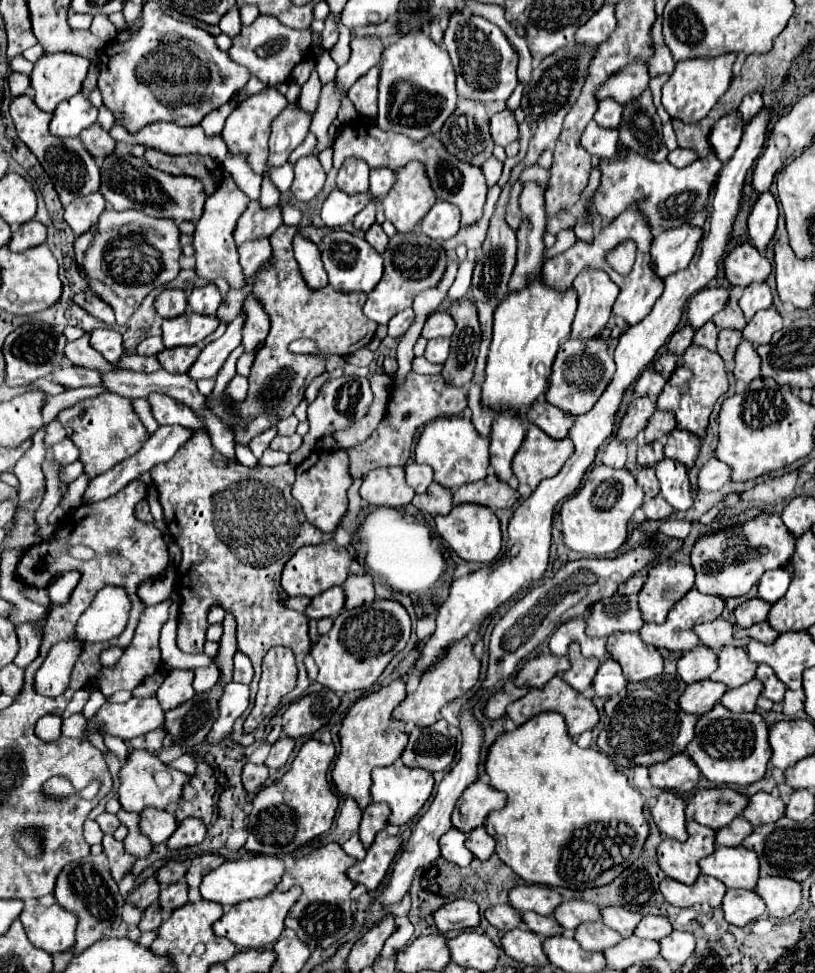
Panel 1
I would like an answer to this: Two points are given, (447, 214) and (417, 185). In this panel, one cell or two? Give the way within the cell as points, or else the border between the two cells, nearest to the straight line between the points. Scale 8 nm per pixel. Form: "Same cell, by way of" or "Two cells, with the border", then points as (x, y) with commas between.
Two cells, with the border (417, 229), (418, 224), (424, 219), (424, 216), (427, 214), (427, 211), (429, 211), (429, 209), (433, 207), (437, 200)

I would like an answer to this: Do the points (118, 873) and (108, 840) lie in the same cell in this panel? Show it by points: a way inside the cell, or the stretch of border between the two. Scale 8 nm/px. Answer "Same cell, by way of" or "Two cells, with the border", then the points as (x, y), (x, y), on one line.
Same cell, by way of (112, 857)

